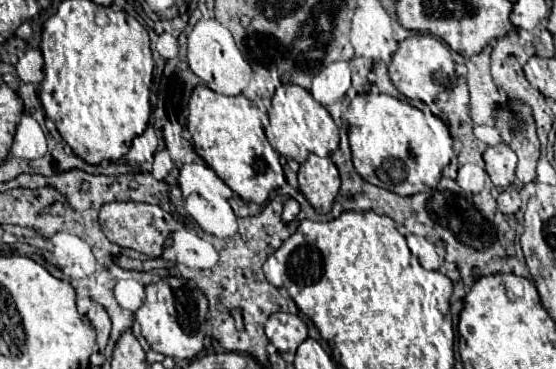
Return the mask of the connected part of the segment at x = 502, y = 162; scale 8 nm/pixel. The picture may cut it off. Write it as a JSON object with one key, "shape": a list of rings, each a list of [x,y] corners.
{"shape":[[[505,143],[489,147],[483,153],[483,159],[485,159],[485,169],[495,187],[507,189],[513,185],[517,155],[515,155],[515,151],[511,151],[511,147],[507,147]]]}

